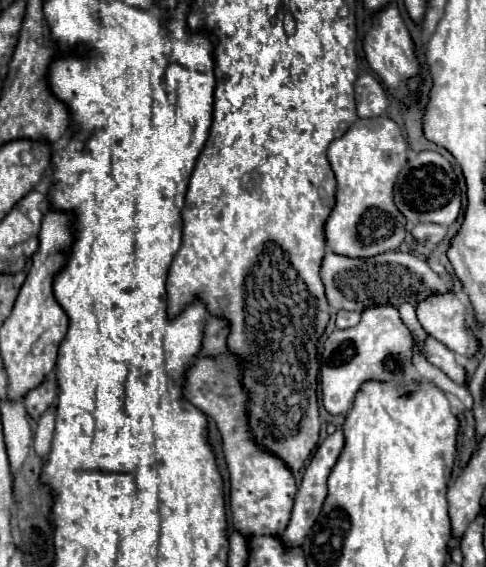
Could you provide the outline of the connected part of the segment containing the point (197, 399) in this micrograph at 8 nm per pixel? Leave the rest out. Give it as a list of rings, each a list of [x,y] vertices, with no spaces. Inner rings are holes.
[[[222,355],[218,359],[196,359],[190,363],[184,375],[184,399],[194,407],[212,417],[222,433],[224,455],[230,469],[230,509],[234,513],[234,529],[250,539],[254,535],[280,537],[290,521],[292,503],[296,495],[296,483],[292,473],[282,465],[282,459],[266,455],[256,443],[250,441],[246,427],[246,395],[240,385],[238,359],[232,355]],[[218,383],[218,391],[216,391]]]

